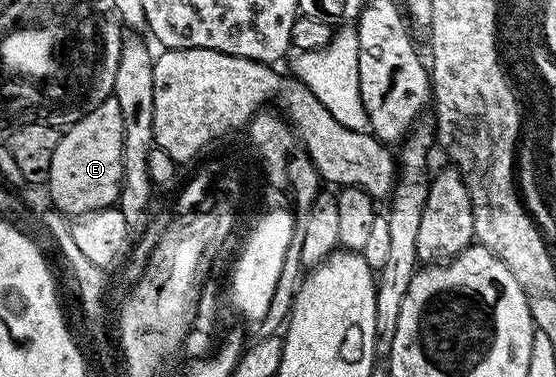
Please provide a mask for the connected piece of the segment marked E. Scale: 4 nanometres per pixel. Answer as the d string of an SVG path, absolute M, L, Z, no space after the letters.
M114 96L106 98L90 115L63 130L58 151L54 151L54 159L50 163L50 175L46 182L46 190L52 196L51 203L65 215L89 213L95 209L107 209L115 206L120 199L120 180L122 179L122 115L118 111L118 99Z

